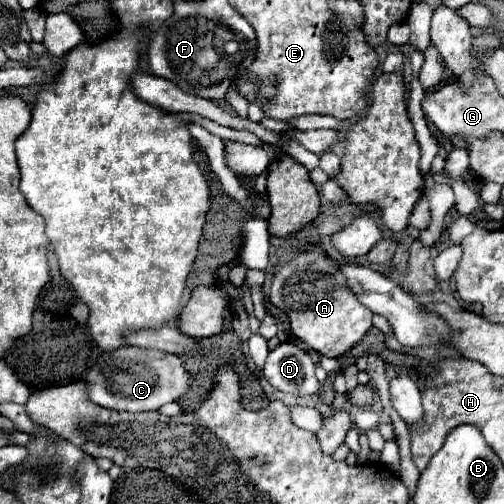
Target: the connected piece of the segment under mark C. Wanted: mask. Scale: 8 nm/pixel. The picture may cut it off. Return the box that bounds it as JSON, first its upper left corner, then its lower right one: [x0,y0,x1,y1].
[86,347,190,411]

